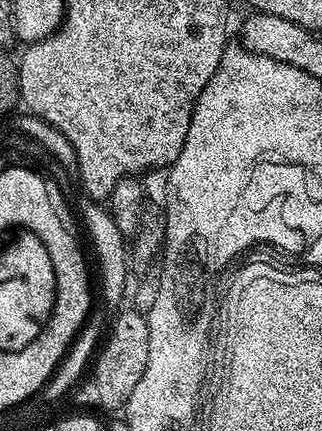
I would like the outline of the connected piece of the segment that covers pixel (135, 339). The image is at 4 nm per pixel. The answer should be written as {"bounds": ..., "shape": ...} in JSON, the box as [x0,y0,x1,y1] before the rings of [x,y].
{"bounds":[91,308,150,411],"shape":[[[135,308],[121,309],[99,347],[94,358],[91,371],[97,373],[99,379],[99,399],[104,410],[119,411],[130,400],[130,392],[138,388],[138,380],[142,380],[142,372],[146,372],[146,356],[150,344],[150,328],[148,319]]]}

